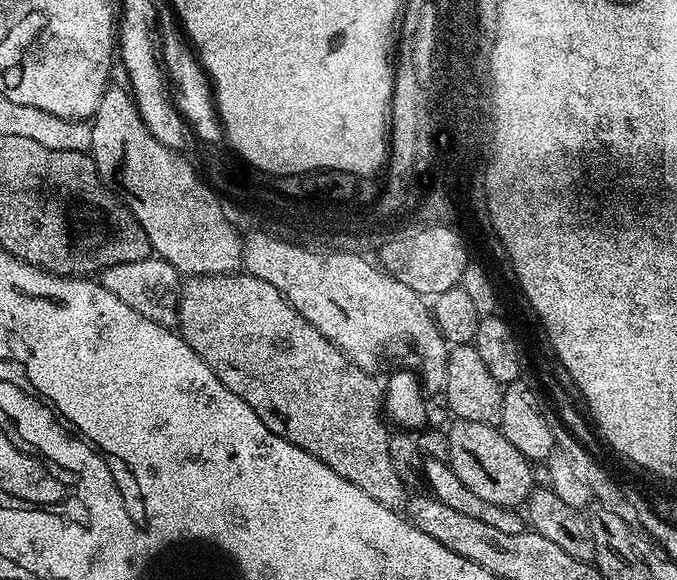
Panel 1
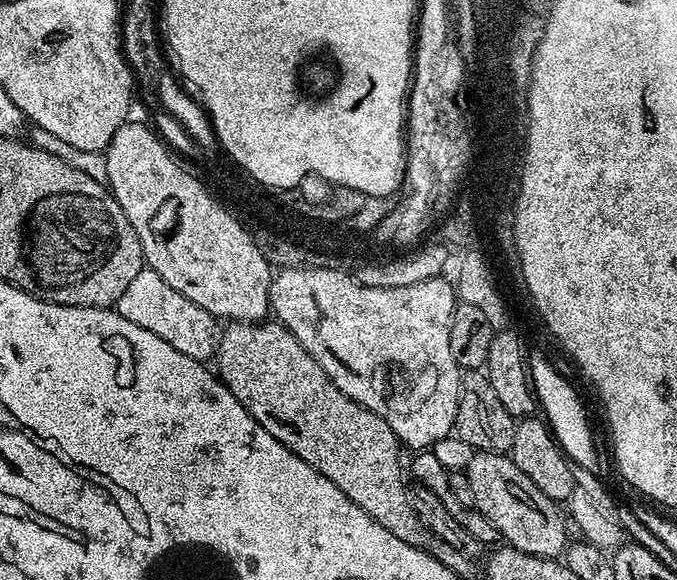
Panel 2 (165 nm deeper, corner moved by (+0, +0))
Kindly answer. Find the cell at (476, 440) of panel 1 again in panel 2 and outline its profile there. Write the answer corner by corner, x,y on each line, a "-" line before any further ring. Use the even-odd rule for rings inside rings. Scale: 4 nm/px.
476,452
466,471
470,490
474,490
476,511
482,513
496,527
501,541
507,547
517,548
526,554
549,558
559,557
563,553
570,537
568,537
567,530
564,529
565,517
562,512
562,517
560,517
560,512
556,509
559,508
557,501
546,498
546,494
542,494
542,490
538,490
538,486
534,486
534,482
530,482
530,478
526,478
526,474
522,474
522,470
518,470
518,466
514,466
511,455
498,452

